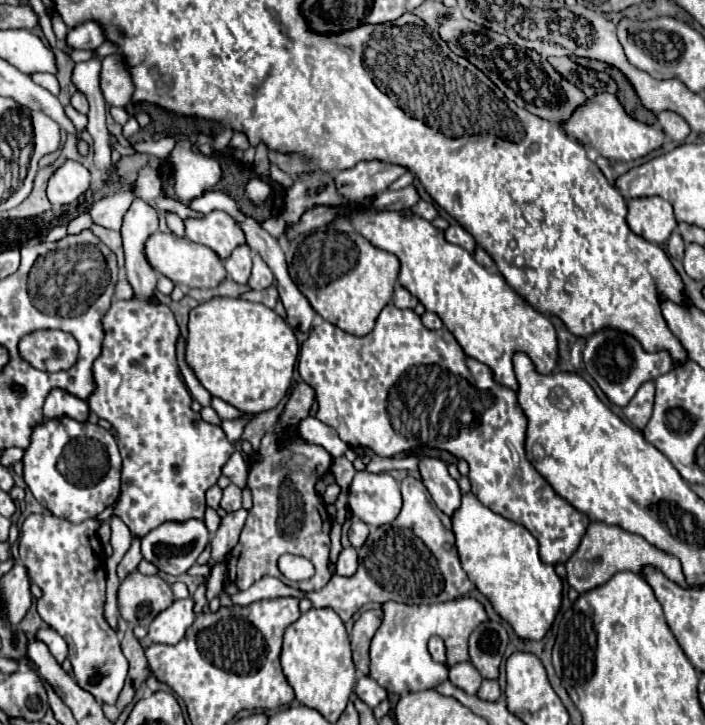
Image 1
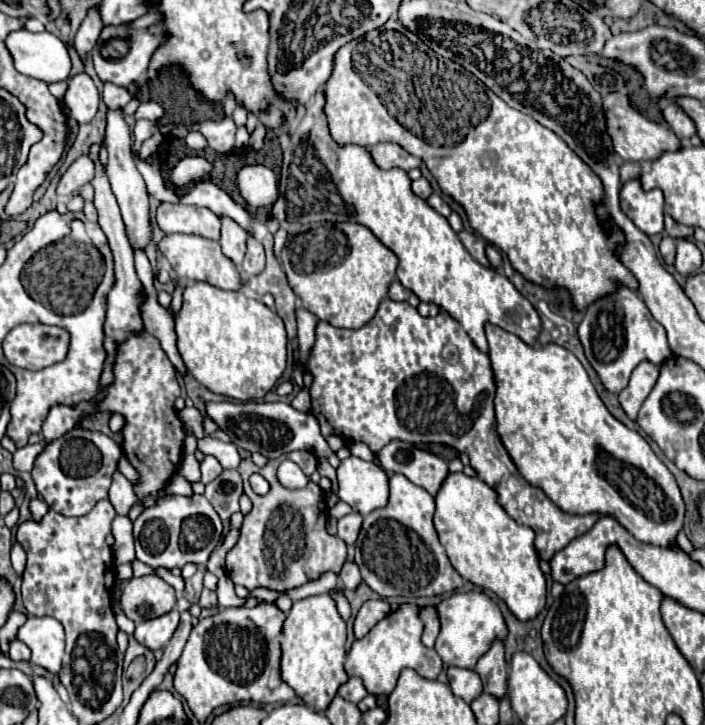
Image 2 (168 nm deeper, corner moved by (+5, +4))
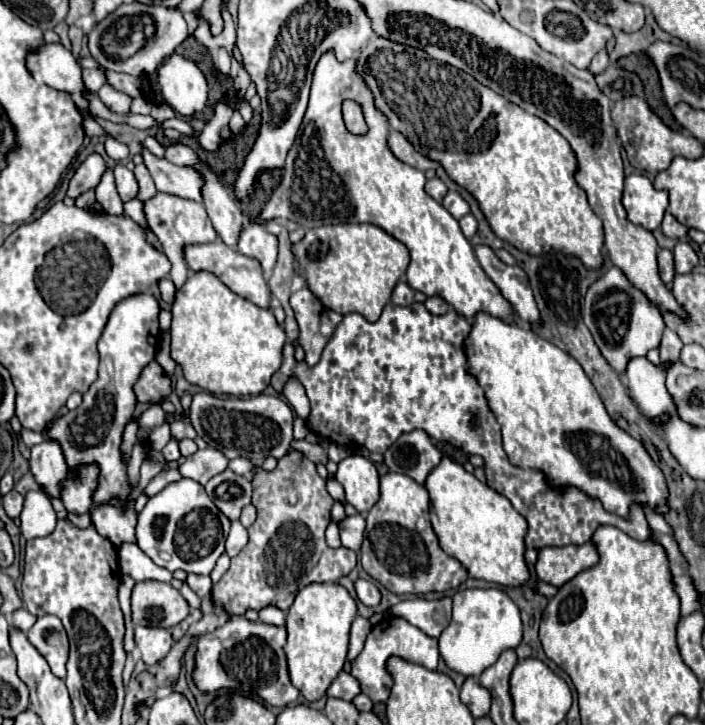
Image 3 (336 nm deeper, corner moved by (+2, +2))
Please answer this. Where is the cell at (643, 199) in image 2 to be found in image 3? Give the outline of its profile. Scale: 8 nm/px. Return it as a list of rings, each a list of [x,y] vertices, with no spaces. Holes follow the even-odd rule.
[[[627,175],[623,191],[623,207],[627,219],[647,231],[659,229],[663,213],[667,209],[667,191],[657,191],[645,175]]]

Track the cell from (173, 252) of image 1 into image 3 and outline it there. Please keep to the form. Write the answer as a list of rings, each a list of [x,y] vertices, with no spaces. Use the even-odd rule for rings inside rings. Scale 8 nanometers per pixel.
[[[217,239],[215,243],[205,243],[199,247],[187,247],[185,251],[185,261],[193,271],[209,271],[213,275],[217,275],[231,291],[235,291],[237,295],[249,299],[251,303],[255,303],[257,307],[269,309],[271,303],[271,291],[267,287],[267,281],[263,279],[263,271],[257,259],[247,257],[231,247],[227,247],[221,239]]]

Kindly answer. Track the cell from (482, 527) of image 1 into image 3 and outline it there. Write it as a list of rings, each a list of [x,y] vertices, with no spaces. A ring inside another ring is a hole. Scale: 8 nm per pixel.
[[[443,457],[441,463],[427,475],[425,489],[429,491],[429,497],[431,497],[431,525],[439,539],[441,549],[447,555],[459,559],[467,567],[471,577],[485,579],[499,585],[513,585],[513,587],[523,585],[529,579],[527,563],[523,559],[523,553],[525,553],[523,537],[527,533],[527,523],[513,509],[507,497],[493,491],[487,483],[481,483],[473,473],[465,471],[463,465],[451,461],[449,457]]]

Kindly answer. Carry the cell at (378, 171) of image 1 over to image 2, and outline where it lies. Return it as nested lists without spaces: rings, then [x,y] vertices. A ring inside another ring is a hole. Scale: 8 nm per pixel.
[[[380,143],[368,149],[372,155],[372,161],[380,167],[380,169],[412,169],[412,167],[420,167],[422,161],[418,157],[412,157],[408,151],[404,151],[400,145],[396,143]]]

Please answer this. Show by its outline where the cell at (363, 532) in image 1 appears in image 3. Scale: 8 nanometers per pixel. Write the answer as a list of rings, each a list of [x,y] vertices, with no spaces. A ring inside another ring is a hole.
[[[353,515],[353,517],[347,517],[339,523],[339,529],[341,529],[341,541],[343,541],[343,547],[351,549],[351,551],[359,551],[361,549],[361,541],[363,541],[363,531],[365,531],[365,519],[363,515]]]

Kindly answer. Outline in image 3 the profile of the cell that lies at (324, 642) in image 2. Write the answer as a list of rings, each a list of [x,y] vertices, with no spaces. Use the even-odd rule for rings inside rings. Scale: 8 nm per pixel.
[[[311,583],[303,587],[287,613],[287,645],[285,655],[293,685],[307,701],[317,701],[325,695],[331,679],[345,665],[349,629],[357,615],[357,603],[339,583]]]

